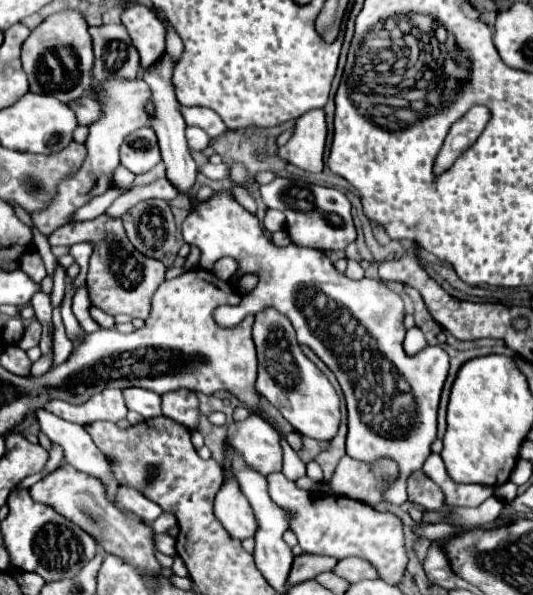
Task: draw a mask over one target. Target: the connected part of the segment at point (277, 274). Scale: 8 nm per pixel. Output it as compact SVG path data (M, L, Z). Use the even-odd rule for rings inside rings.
M216 192L210 200L196 204L182 224L182 234L188 244L200 246L201 257L198 265L202 269L212 270L215 262L225 256L244 256L238 260L238 272L230 278L230 282L242 278L244 274L258 274L258 284L252 292L242 296L242 304L220 306L214 312L216 322L222 326L236 326L238 322L242 322L242 318L258 314L266 308L274 308L284 314L292 322L298 342L306 344L334 372L344 390L348 404L348 456L366 464L374 464L380 458L394 460L400 468L400 474L390 480L390 484L386 484L384 500L392 504L406 502L406 478L410 476L410 472L422 468L422 464L432 452L430 446L436 440L436 410L450 364L448 354L442 350L442 346L426 346L414 356L394 354L404 352L406 326L402 298L392 292L382 280L350 280L348 276L338 272L330 258L320 250L300 248L296 244L276 246L266 238L256 216L246 212L228 192Z

